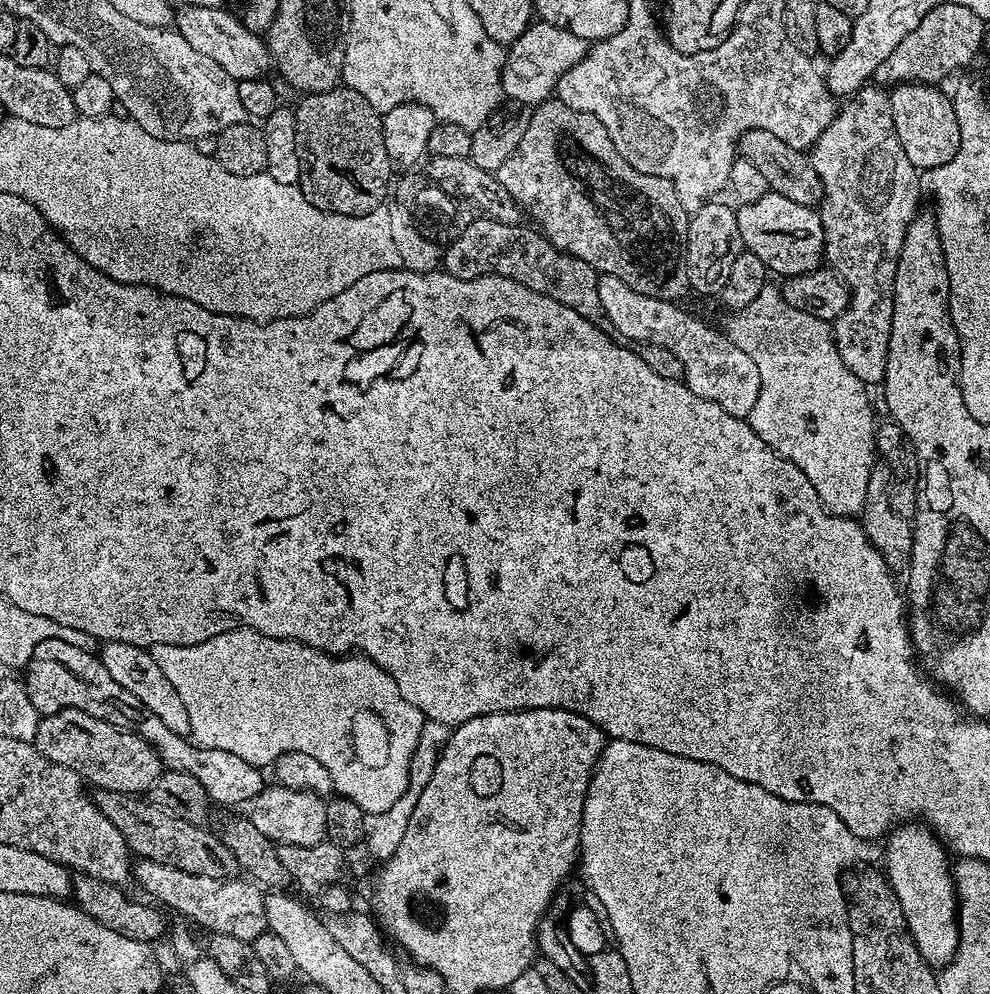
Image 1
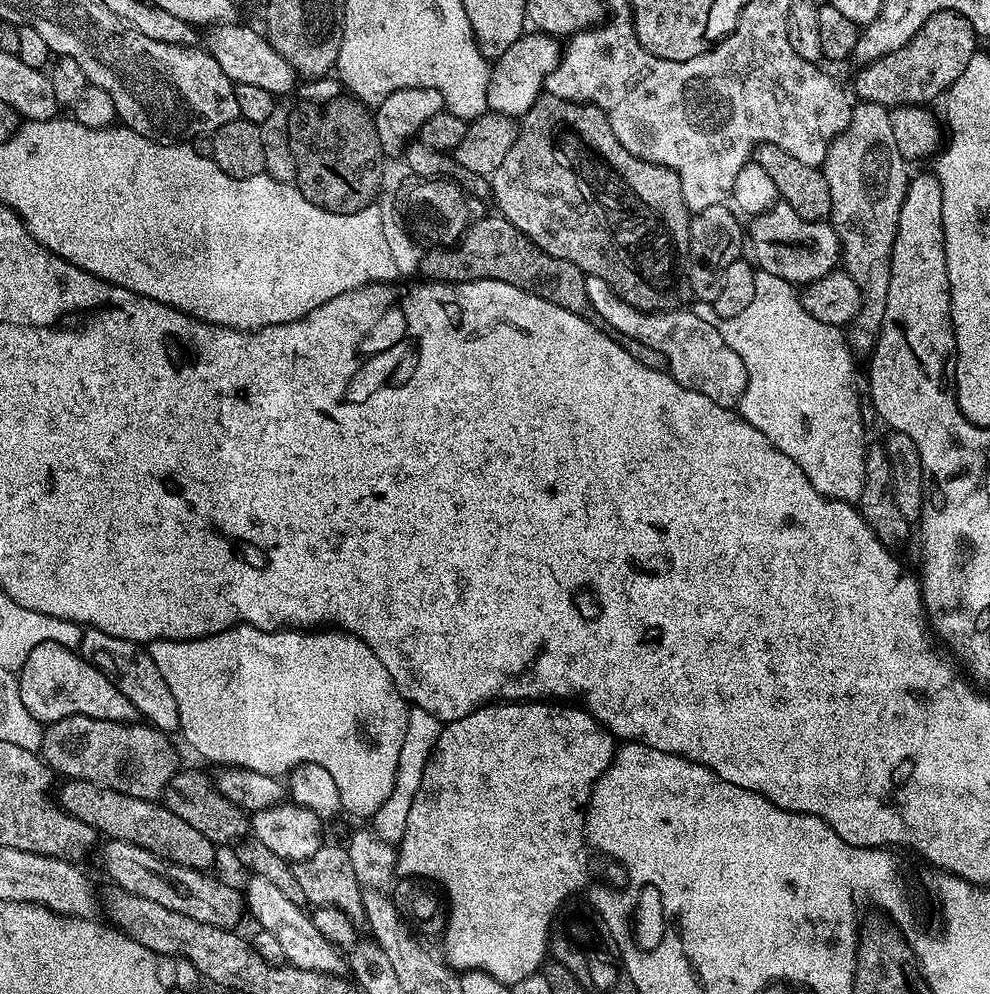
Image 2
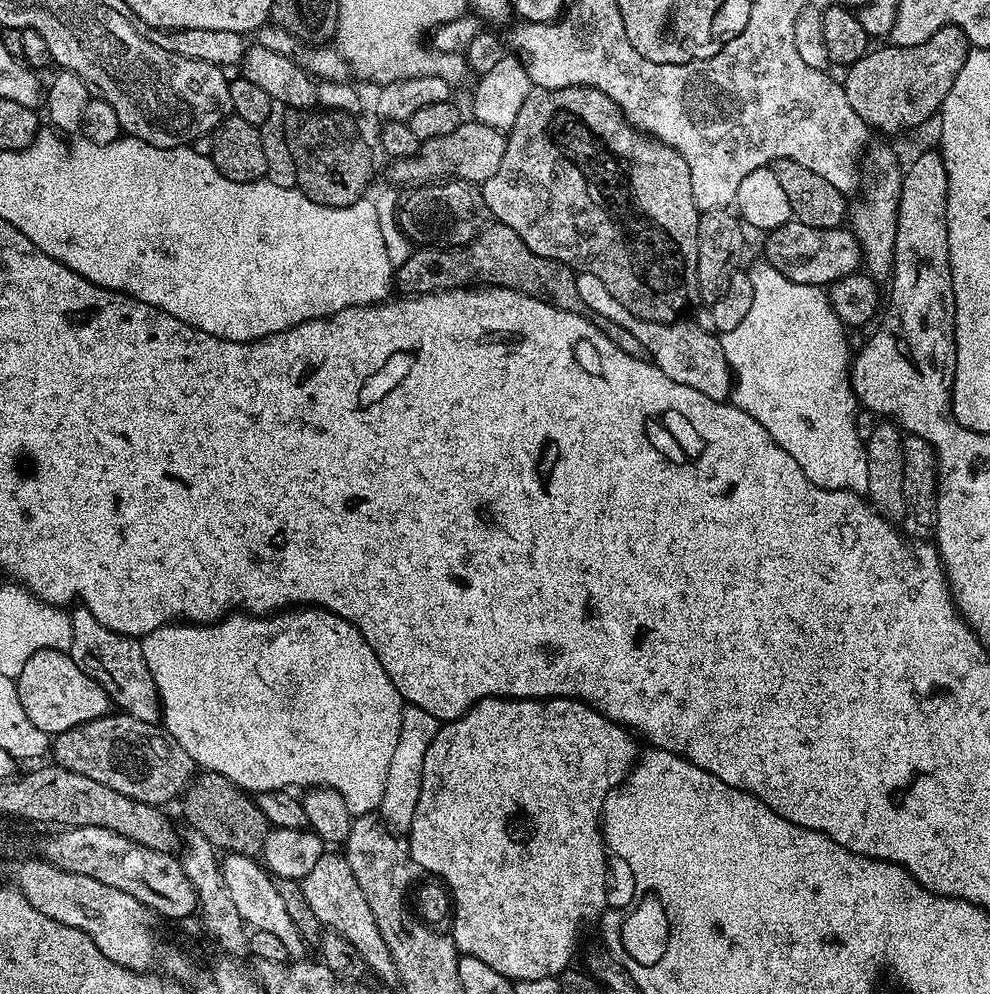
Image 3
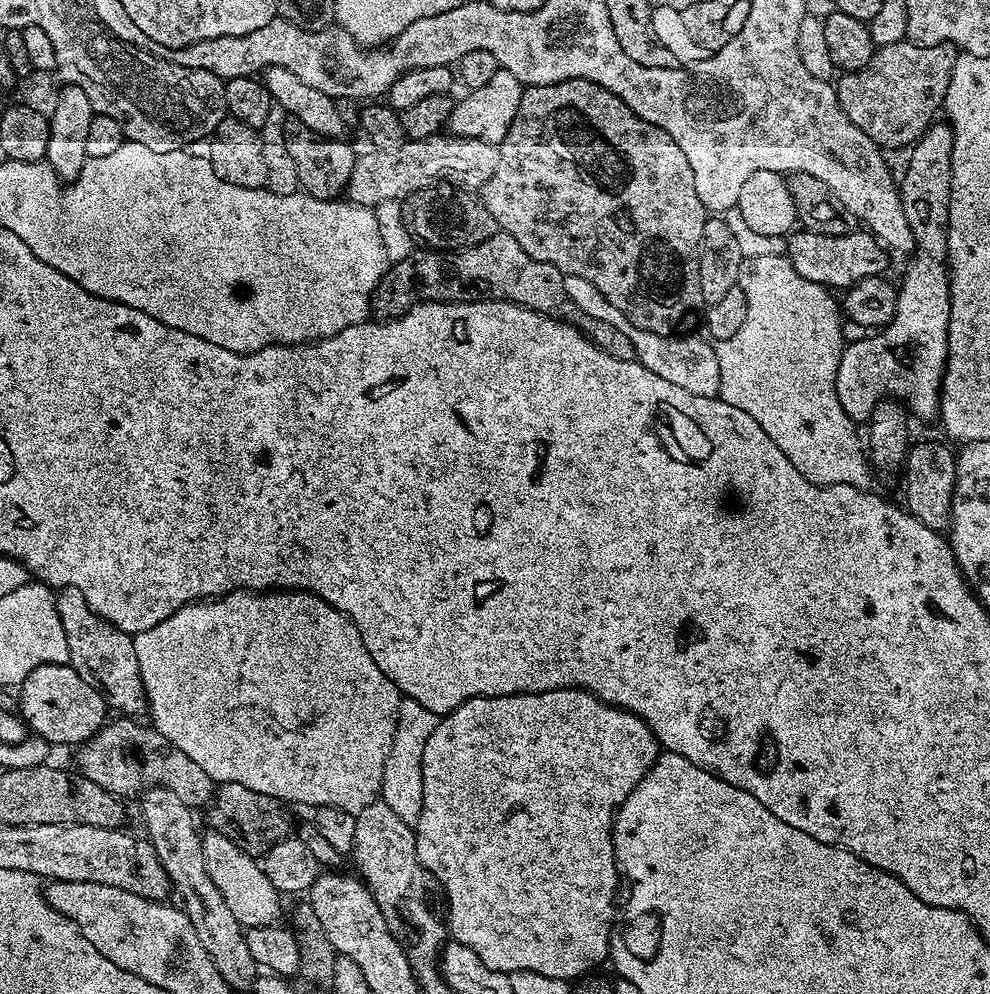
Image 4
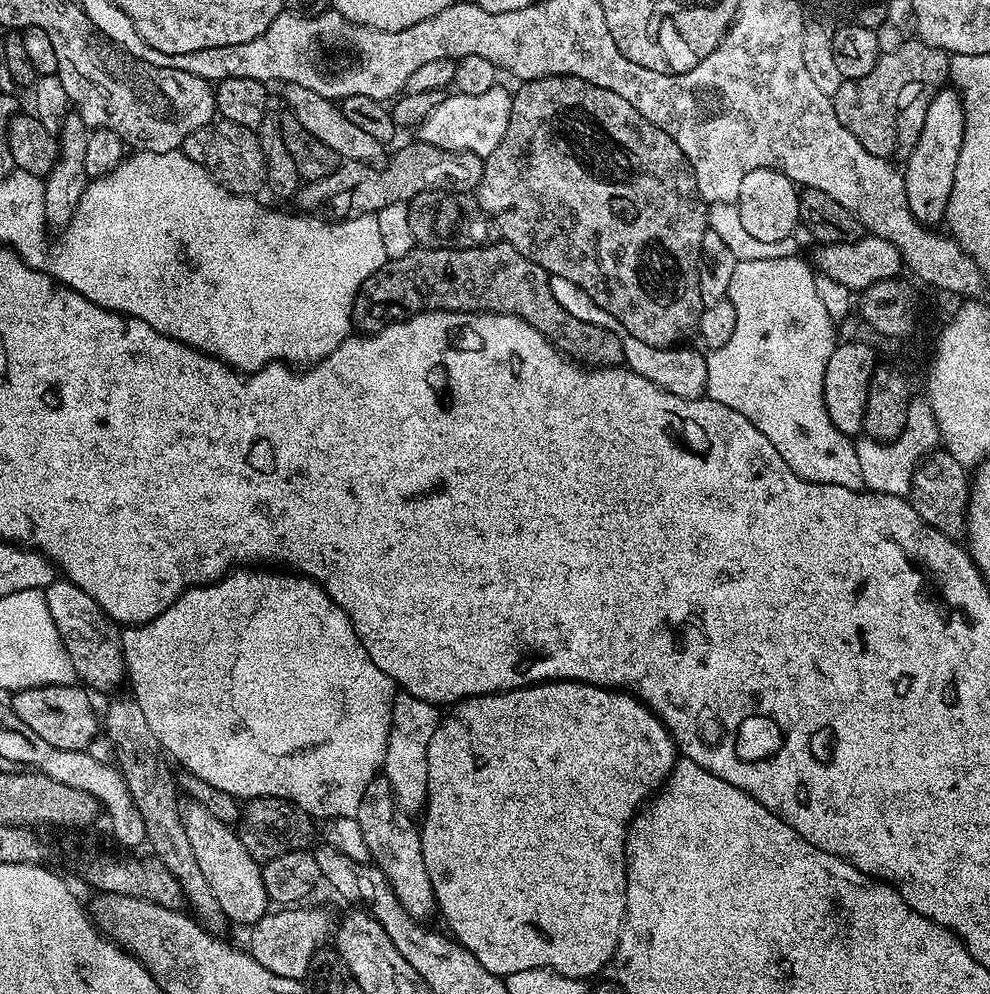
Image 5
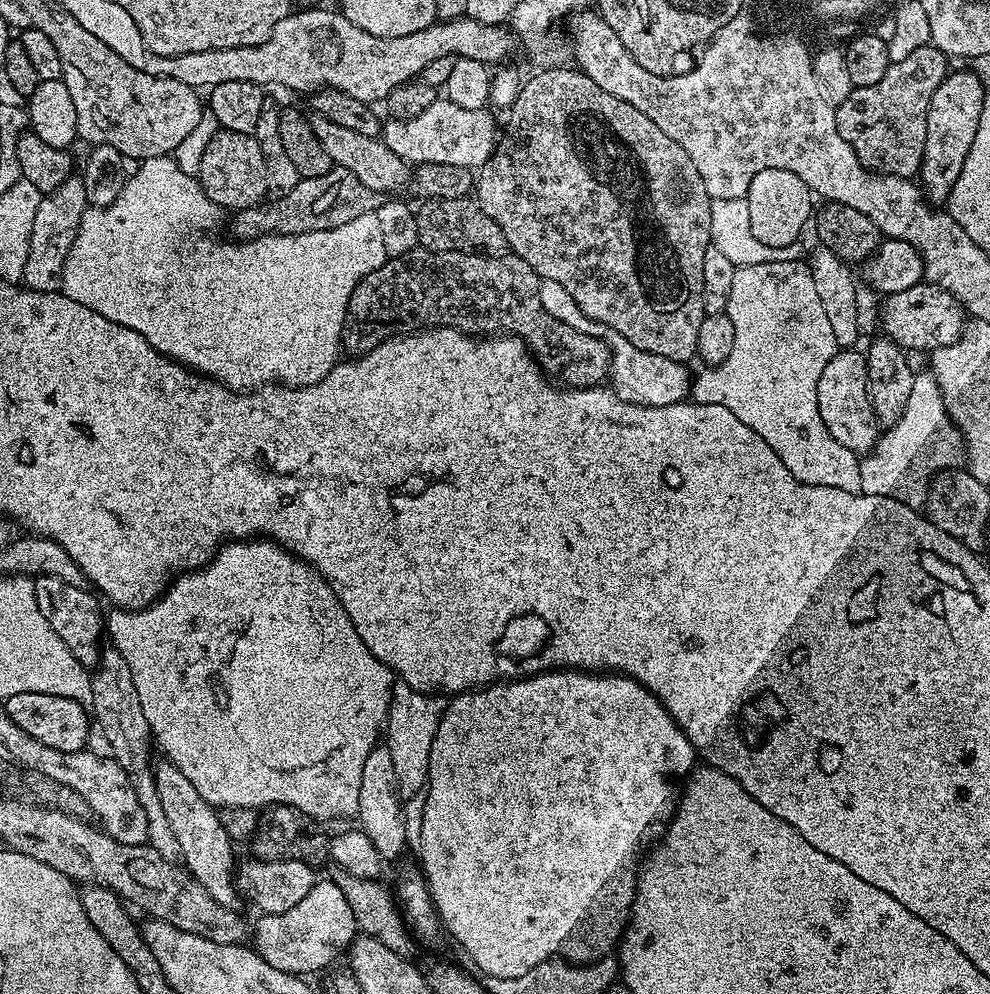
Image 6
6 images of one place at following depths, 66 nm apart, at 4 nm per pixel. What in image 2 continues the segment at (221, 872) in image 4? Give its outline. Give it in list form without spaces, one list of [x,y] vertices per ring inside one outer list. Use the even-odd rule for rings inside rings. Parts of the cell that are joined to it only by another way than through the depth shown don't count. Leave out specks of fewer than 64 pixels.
[[[253,875],[248,880],[246,890],[244,889],[245,907],[249,915],[252,914],[258,922],[257,927],[261,931],[272,934],[281,943],[287,963],[293,968],[315,970],[328,975],[341,975],[345,971],[346,964],[343,955],[334,944],[320,934],[311,915],[305,909],[295,906],[294,902],[272,882]]]

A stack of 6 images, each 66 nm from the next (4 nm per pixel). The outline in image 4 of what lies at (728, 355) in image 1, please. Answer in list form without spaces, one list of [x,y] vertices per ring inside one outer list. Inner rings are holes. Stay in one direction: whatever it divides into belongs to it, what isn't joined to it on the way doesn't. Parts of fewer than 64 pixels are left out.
[[[628,324],[624,328],[624,333],[626,338],[630,338],[630,342],[634,342],[636,359],[642,366],[646,366],[646,370],[654,370],[658,378],[666,378],[666,382],[674,382],[674,386],[690,390],[690,394],[698,394],[702,398],[719,397],[720,371],[716,349],[703,335],[702,337],[680,336],[681,334],[659,336],[653,332],[645,332],[637,324]]]

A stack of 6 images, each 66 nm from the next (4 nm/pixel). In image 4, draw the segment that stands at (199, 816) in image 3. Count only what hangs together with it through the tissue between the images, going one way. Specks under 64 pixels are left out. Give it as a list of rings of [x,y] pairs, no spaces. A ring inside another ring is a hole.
[[[230,782],[217,787],[212,795],[212,802],[206,809],[207,827],[237,844],[246,854],[255,858],[263,858],[279,840],[285,839],[292,828],[288,816],[284,813],[285,805],[266,794],[258,794],[258,790],[250,790],[250,786],[242,786],[238,782]]]

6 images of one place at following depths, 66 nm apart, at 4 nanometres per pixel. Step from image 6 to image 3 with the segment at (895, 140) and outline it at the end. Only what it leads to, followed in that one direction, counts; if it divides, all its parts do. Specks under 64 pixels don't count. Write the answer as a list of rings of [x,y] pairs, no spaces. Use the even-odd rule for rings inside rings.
[[[947,24],[942,30],[938,30],[926,42],[909,48],[876,48],[864,53],[858,62],[847,65],[845,76],[842,76],[846,102],[854,106],[854,114],[862,118],[869,129],[880,132],[904,132],[907,128],[916,128],[924,124],[928,119],[935,117],[940,111],[940,104],[946,98],[950,86],[954,86],[954,78],[958,78],[958,70],[962,70],[962,62],[966,62],[966,54],[969,50],[966,34],[953,24]]]

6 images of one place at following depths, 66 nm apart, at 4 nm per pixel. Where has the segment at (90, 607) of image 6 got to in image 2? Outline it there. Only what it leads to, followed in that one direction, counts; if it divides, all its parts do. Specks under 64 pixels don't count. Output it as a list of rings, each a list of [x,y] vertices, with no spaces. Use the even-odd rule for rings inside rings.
[[[89,627],[85,632],[88,633],[85,636],[83,633],[78,640],[80,655],[89,660],[99,672],[106,674],[106,678],[110,678],[110,682],[114,682],[114,686],[118,686],[118,690],[126,694],[126,698],[130,698],[137,713],[147,723],[160,732],[175,733],[180,727],[180,719],[174,694],[170,694],[170,686],[166,686],[166,678],[162,678],[158,666],[154,666],[151,651],[145,650],[133,640],[114,638],[94,627]]]

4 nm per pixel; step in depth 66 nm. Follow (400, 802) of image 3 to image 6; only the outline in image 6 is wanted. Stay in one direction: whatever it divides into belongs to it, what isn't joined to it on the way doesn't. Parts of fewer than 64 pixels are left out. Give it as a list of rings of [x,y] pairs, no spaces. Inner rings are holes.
[[[403,682],[395,683],[392,687],[388,720],[384,727],[384,743],[393,759],[401,797],[408,798],[414,795],[416,790],[420,792],[427,787],[430,748],[443,709],[444,702],[439,695],[420,692]]]

